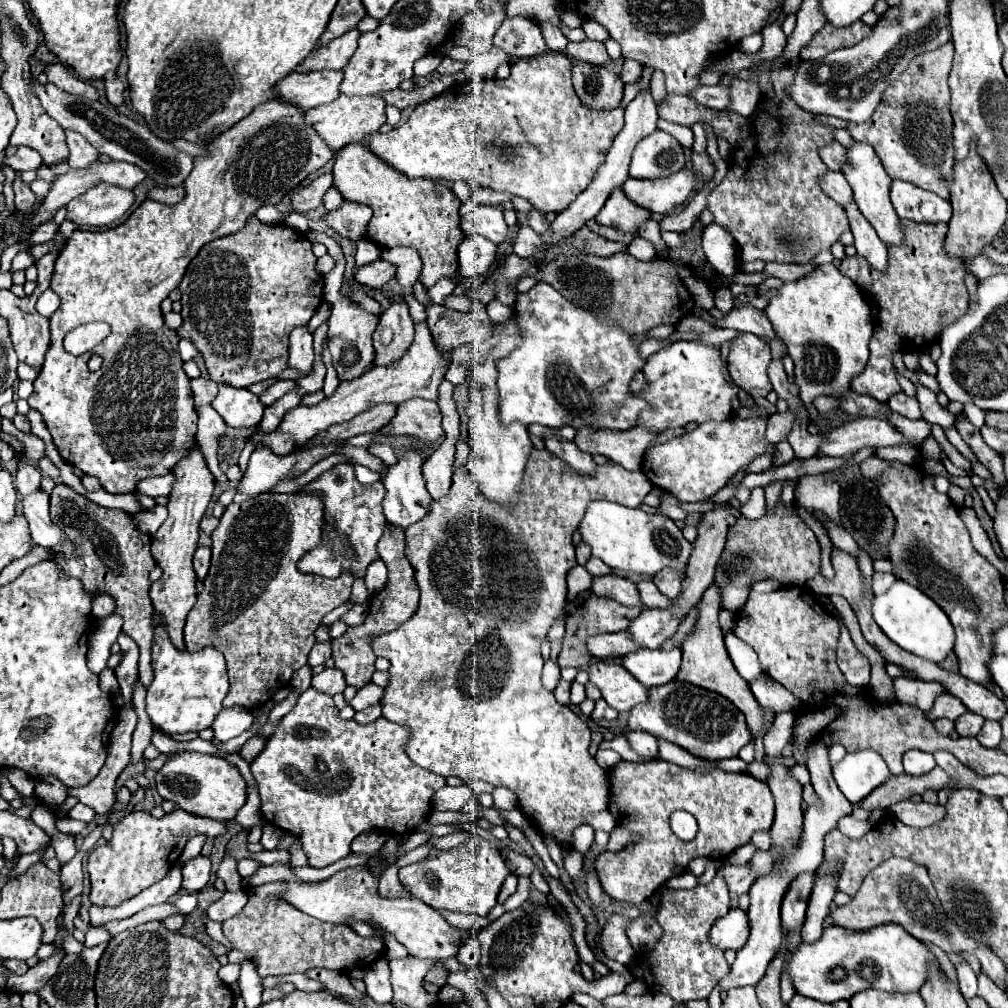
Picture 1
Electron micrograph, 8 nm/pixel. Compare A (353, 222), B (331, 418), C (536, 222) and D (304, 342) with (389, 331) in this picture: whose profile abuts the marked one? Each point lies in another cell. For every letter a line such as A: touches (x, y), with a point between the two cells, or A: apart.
A: apart
B: touches (404, 353)
C: apart
D: apart

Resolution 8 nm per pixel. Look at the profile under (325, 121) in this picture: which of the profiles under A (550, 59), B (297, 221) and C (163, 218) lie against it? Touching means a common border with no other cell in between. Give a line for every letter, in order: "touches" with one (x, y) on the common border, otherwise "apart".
A: touches (368, 135)
B: apart
C: touches (317, 133)

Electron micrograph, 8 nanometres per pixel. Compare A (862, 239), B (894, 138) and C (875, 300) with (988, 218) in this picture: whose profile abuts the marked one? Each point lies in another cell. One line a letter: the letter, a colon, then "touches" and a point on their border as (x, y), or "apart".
A: apart
B: touches (951, 182)
C: touches (943, 246)

